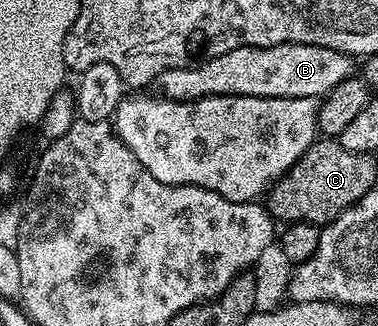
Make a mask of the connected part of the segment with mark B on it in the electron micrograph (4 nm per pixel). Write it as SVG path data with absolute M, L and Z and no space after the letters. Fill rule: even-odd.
M284 42L274 46L240 46L206 57L200 64L164 70L157 76L155 88L160 97L172 98L175 102L196 102L199 98L224 94L321 100L339 84L343 84L343 80L354 77L353 62L355 58L352 54L302 42Z

